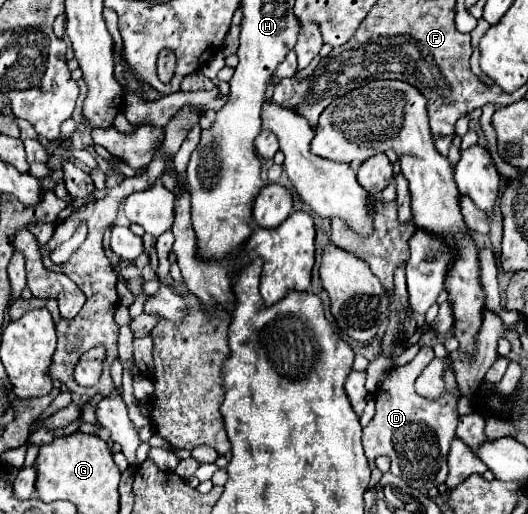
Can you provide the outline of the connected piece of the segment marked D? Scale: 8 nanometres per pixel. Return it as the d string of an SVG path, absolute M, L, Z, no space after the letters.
M422 346L420 352L414 356L412 362L408 362L402 368L392 368L386 380L380 384L374 400L376 400L376 414L372 422L364 428L362 446L366 458L372 462L378 454L384 454L390 458L392 468L390 472L398 478L404 478L412 488L420 488L422 480L432 480L434 486L440 486L446 480L448 466L448 450L450 442L454 438L456 426L458 426L458 410L456 402L460 398L454 372L448 370L444 380L448 386L448 394L444 394L438 400L426 400L416 394L414 382L420 376L420 372L428 366L428 362L434 358L434 352L430 346Z

